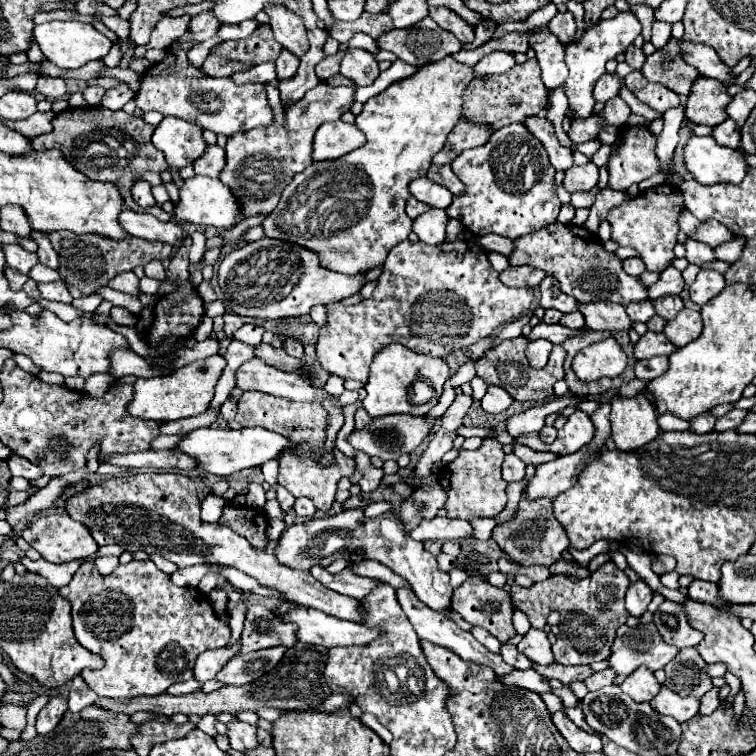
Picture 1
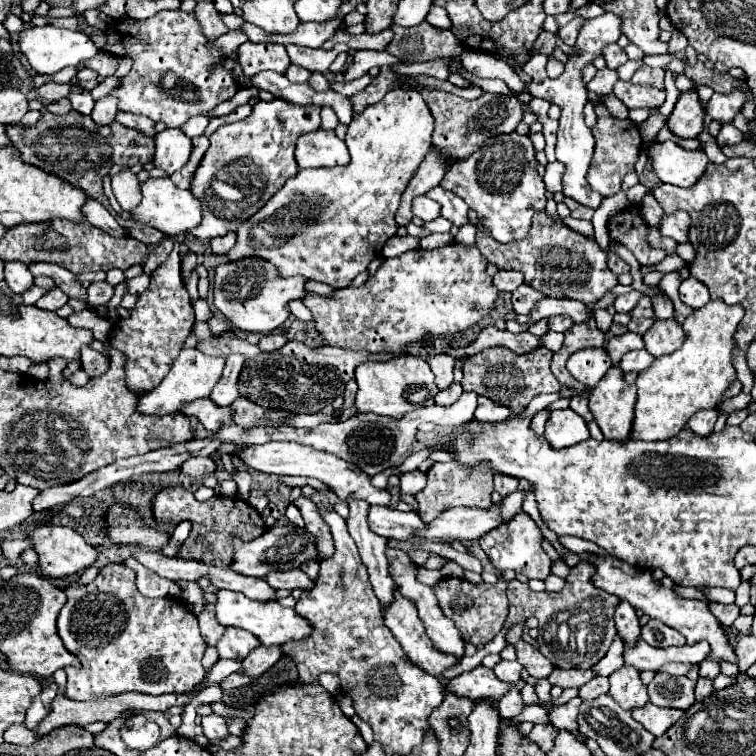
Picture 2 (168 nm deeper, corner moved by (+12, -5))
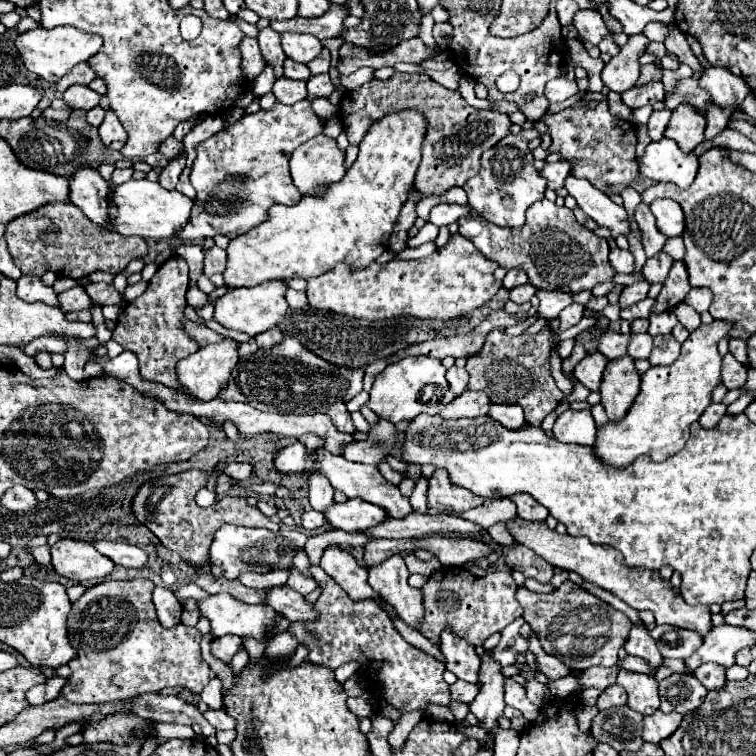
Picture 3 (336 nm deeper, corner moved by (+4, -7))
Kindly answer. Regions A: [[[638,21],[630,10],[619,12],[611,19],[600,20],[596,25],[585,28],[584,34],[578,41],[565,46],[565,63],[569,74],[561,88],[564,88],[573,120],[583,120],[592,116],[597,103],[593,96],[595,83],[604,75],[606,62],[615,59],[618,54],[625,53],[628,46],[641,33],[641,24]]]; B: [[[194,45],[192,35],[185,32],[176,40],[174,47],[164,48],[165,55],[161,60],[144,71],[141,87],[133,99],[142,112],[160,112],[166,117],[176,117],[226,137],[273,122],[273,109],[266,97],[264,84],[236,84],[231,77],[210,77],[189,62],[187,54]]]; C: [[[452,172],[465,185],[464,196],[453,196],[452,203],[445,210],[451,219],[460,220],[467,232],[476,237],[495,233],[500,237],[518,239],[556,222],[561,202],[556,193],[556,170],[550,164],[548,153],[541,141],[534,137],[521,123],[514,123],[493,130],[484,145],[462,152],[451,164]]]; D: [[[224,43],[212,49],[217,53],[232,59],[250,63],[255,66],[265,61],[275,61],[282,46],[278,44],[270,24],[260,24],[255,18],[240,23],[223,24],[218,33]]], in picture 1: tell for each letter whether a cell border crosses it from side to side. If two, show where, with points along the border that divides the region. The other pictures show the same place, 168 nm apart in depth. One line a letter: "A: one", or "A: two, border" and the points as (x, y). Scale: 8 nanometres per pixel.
A: one
B: one
C: one
D: two, border (261, 25), (250, 36), (224, 41)

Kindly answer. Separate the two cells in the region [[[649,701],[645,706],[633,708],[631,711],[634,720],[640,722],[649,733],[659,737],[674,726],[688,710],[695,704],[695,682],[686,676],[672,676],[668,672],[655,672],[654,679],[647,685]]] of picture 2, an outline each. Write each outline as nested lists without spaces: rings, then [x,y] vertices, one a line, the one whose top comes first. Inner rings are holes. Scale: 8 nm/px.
[[[655,672],[647,685],[649,702],[655,706],[688,710],[695,704],[695,682],[686,676],[672,676],[668,672]]]
[[[649,701],[645,706],[633,708],[631,713],[634,720],[656,737],[662,736],[684,716],[684,710],[655,706]]]

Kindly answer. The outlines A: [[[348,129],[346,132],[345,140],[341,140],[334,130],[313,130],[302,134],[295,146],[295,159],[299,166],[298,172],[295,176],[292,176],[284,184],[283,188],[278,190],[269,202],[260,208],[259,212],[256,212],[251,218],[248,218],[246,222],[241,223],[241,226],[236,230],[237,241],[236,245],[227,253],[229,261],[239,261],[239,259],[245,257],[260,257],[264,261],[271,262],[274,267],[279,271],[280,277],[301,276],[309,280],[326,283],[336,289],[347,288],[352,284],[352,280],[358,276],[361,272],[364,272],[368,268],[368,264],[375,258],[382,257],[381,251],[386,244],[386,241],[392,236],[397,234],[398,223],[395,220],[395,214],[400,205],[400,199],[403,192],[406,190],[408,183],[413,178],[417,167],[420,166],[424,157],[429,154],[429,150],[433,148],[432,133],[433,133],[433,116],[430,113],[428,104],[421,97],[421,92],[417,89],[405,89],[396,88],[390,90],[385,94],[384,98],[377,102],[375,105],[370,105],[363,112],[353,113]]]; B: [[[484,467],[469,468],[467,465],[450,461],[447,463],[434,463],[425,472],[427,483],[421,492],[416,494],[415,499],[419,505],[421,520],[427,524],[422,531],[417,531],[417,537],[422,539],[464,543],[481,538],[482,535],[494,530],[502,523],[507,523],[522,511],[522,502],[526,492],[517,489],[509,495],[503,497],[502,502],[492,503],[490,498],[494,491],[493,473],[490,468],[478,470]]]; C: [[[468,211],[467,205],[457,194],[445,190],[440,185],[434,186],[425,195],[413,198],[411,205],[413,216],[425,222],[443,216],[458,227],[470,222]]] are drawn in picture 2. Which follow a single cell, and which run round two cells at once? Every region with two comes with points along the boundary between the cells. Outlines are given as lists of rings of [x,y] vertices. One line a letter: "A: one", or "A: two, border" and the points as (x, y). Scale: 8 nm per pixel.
A: two, border (345, 140), (344, 142), (350, 156), (346, 164), (299, 169)
B: two, border (492, 503), (486, 508), (448, 507), (427, 524)
C: two, border (424, 195), (427, 195), (439, 205), (441, 215)

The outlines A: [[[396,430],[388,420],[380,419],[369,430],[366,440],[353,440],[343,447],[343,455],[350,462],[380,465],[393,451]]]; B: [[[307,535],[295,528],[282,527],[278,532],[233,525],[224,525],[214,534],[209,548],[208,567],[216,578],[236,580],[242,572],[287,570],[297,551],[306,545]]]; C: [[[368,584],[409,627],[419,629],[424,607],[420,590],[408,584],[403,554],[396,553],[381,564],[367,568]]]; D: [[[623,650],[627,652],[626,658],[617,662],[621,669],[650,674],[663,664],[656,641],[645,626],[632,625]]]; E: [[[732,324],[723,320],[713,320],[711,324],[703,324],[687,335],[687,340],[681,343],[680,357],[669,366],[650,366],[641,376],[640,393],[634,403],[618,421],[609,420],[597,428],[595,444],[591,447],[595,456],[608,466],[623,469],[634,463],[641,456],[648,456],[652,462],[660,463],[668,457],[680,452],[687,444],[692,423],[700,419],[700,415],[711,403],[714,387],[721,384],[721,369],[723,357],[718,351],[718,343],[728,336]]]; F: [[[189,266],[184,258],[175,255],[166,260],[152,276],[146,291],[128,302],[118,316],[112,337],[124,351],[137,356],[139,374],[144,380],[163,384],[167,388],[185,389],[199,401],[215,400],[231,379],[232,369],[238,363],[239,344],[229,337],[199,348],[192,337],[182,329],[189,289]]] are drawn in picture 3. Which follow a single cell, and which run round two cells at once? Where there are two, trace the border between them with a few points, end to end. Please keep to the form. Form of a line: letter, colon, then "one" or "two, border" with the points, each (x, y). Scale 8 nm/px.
A: one
B: one
C: one
D: two, border (627, 655), (630, 654), (643, 659), (652, 671)
E: one
F: two, border (199, 348), (184, 356), (175, 366), (178, 383), (181, 388)

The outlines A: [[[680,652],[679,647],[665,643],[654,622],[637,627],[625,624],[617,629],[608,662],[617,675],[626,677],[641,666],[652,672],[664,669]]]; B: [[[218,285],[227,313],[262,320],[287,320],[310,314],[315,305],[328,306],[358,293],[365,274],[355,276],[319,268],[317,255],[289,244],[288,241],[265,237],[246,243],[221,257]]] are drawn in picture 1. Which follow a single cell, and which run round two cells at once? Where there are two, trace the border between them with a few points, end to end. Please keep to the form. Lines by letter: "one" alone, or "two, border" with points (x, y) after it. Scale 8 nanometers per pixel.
A: one
B: one

